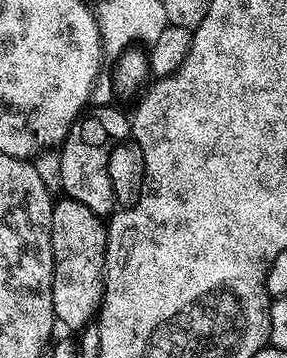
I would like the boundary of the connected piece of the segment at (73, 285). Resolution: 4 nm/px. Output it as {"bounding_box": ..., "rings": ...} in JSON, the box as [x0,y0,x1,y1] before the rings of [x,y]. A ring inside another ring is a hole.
{"bounding_box":[50,196,107,332],"rings":[[[65,196],[55,201],[50,229],[54,253],[52,304],[55,319],[73,332],[95,321],[102,309],[102,292],[106,289],[106,228],[107,223],[96,212],[84,208],[84,204]]]}

